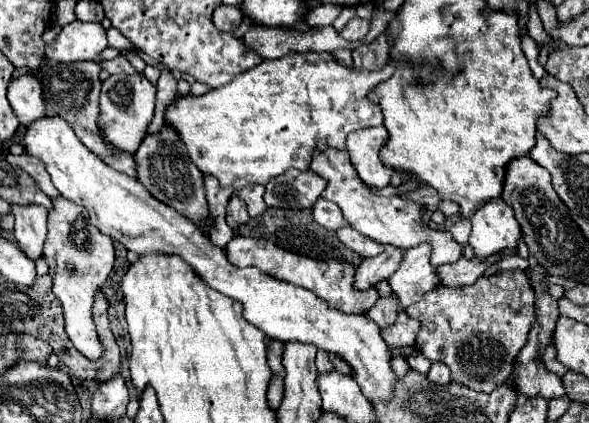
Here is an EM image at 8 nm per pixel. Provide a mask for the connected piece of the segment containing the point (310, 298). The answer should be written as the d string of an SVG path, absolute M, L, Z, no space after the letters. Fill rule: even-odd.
M60 117L36 119L36 123L26 129L24 147L26 153L38 157L46 165L46 171L50 173L60 195L86 207L92 225L104 235L110 235L128 251L138 255L180 255L204 279L204 283L216 291L224 291L224 295L230 295L232 299L238 299L238 303L244 305L244 319L262 329L270 339L284 343L312 343L318 349L336 353L352 367L352 377L360 383L360 389L368 401L376 403L390 399L392 385L398 377L390 371L390 351L380 335L380 327L376 327L376 323L372 323L366 315L348 315L340 309L328 307L308 289L272 279L256 267L232 267L226 261L226 251L216 247L208 235L196 227L196 223L160 203L136 179L106 165L78 141L72 127L68 127L68 123Z

